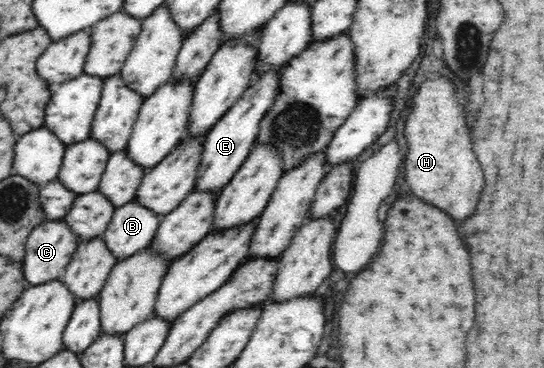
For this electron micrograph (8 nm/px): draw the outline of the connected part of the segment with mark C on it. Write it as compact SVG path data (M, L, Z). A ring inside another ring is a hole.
M46 219L44 223L32 230L25 243L25 255L21 263L23 264L24 280L29 286L38 286L44 282L59 279L79 245L77 236L63 219Z

